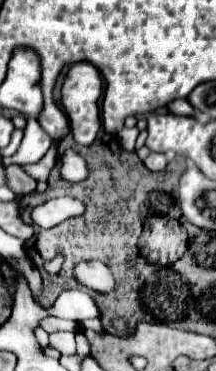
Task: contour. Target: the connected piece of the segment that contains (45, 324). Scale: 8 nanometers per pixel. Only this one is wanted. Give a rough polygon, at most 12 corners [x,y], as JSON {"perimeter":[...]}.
{"perimeter":[[61,318],[41,320],[41,328],[49,334],[57,330],[77,333],[78,322]]}

